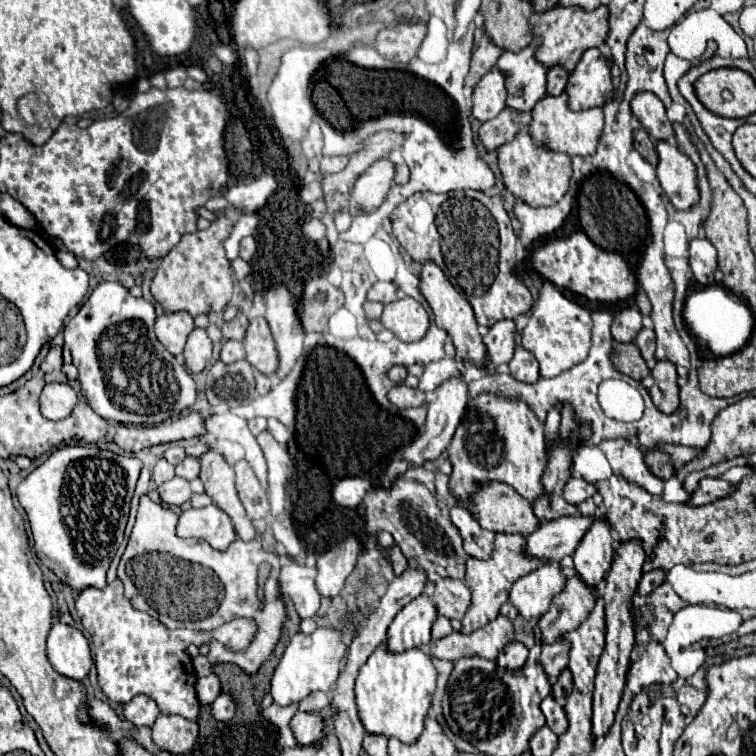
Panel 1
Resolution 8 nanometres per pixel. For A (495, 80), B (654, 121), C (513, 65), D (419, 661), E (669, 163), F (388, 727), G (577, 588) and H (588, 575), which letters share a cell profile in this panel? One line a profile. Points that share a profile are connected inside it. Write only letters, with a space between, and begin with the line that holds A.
A
B
C
D F
E
G
H

